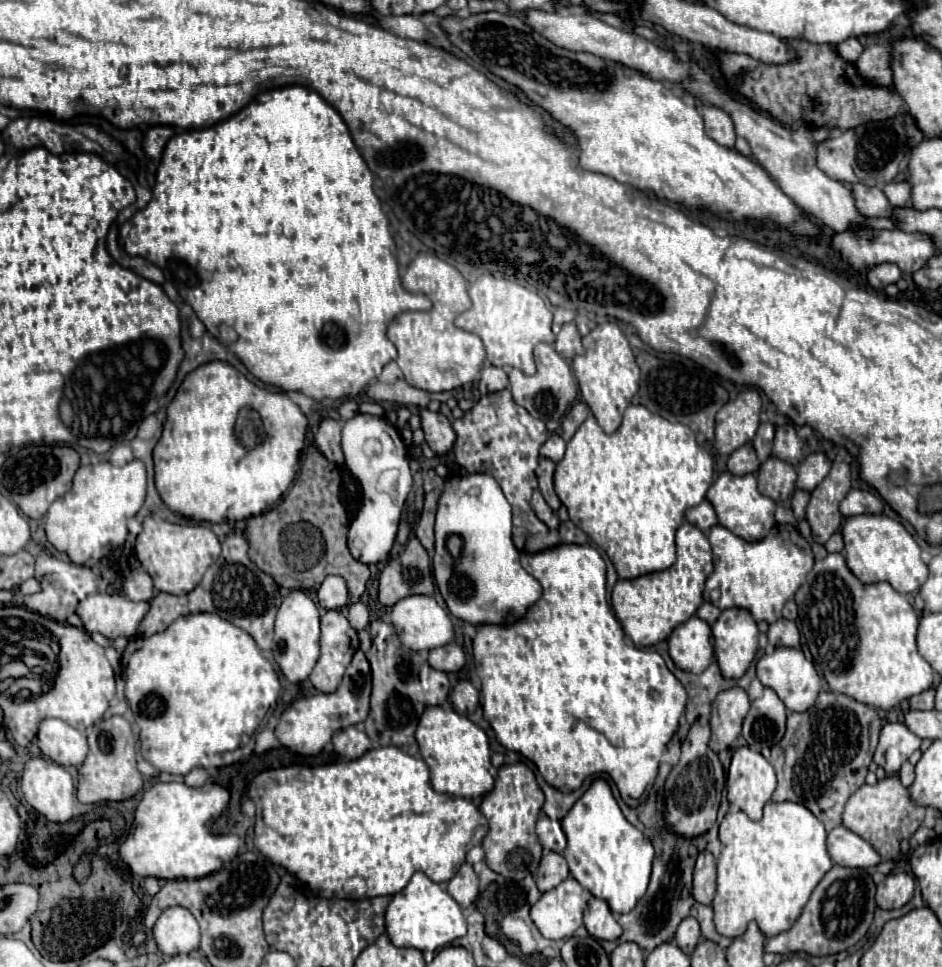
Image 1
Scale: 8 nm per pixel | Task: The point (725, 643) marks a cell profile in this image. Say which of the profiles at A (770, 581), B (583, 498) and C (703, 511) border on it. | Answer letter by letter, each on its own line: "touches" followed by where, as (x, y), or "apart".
A: touches (743, 608)
B: apart
C: apart

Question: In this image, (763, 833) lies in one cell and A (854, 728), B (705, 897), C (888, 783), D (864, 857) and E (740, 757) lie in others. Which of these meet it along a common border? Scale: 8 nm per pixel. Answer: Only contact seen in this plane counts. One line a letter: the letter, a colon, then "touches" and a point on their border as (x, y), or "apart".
A: touches (803, 806)
B: touches (716, 880)
C: apart
D: touches (827, 849)
E: touches (747, 814)

